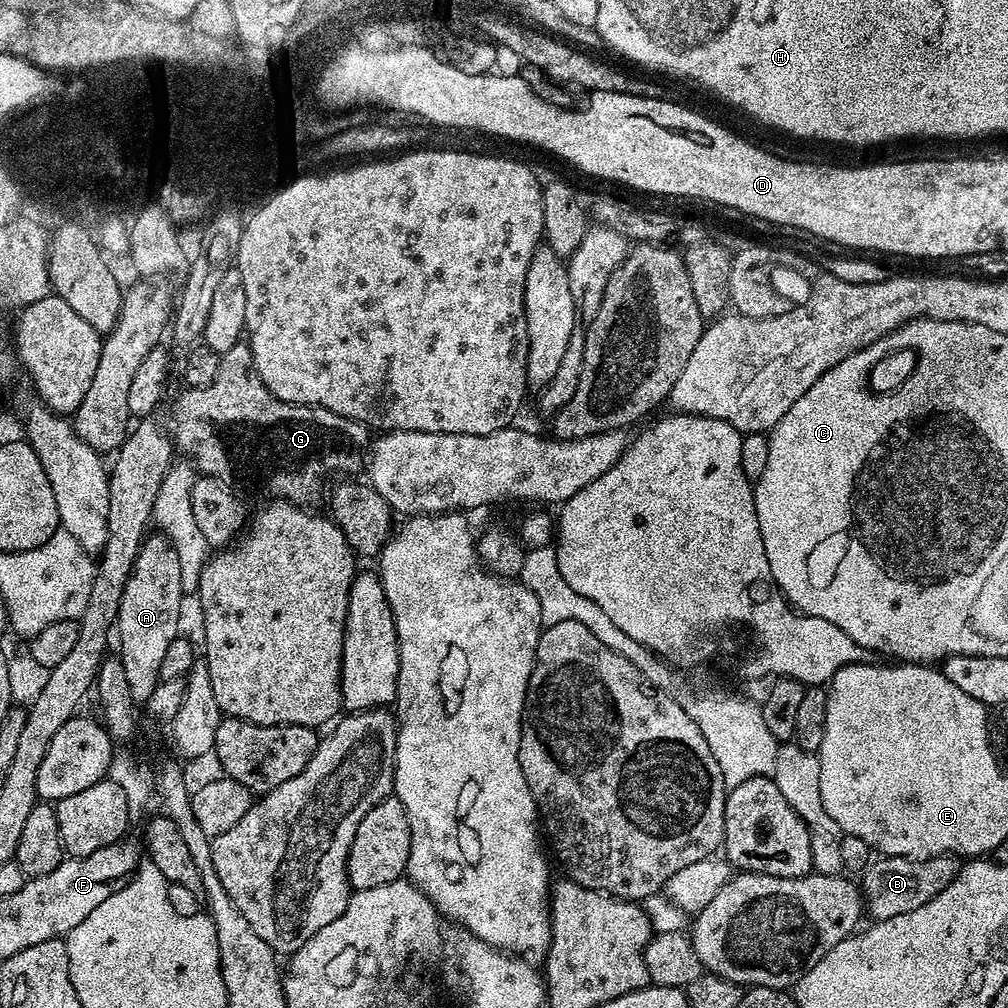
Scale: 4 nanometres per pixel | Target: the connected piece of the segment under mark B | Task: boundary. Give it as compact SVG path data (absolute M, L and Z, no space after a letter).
M884 856L873 859L872 863L862 873L862 899L866 905L867 915L872 915L873 921L889 920L898 914L906 914L910 910L918 910L926 902L930 902L961 870L962 864L955 856L939 856L938 858L926 858L925 860L907 860L901 856Z

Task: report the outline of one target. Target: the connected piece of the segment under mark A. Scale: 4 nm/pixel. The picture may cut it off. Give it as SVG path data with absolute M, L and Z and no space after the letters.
M163 534L149 535L140 545L140 553L132 567L130 578L122 590L122 602L116 615L115 635L120 635L120 649L118 655L122 662L122 670L126 670L126 678L130 681L132 698L137 704L146 704L160 684L162 662L166 658L166 650L170 642L174 642L180 635L180 607L184 604L186 586L182 582L182 562L178 562L178 554L174 546Z

